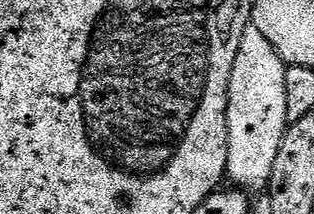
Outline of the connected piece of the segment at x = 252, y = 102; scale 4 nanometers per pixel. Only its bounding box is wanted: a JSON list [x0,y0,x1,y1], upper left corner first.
[226,24,288,191]

